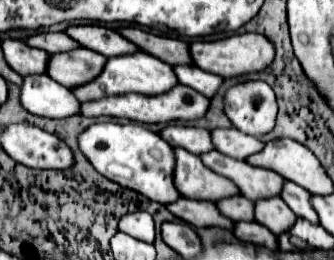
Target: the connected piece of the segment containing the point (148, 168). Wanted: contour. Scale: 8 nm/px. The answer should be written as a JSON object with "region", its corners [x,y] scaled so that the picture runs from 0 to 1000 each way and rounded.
{"region":[[[383,469],[383,477],[281,477],[246,508],[234,531],[240,577],[269,615],[269,631],[323,692],[419,738],[455,777],[515,785],[539,762],[539,738],[521,723],[521,638],[527,600],[509,554],[485,538],[473,515],[449,508],[431,477]]]}

